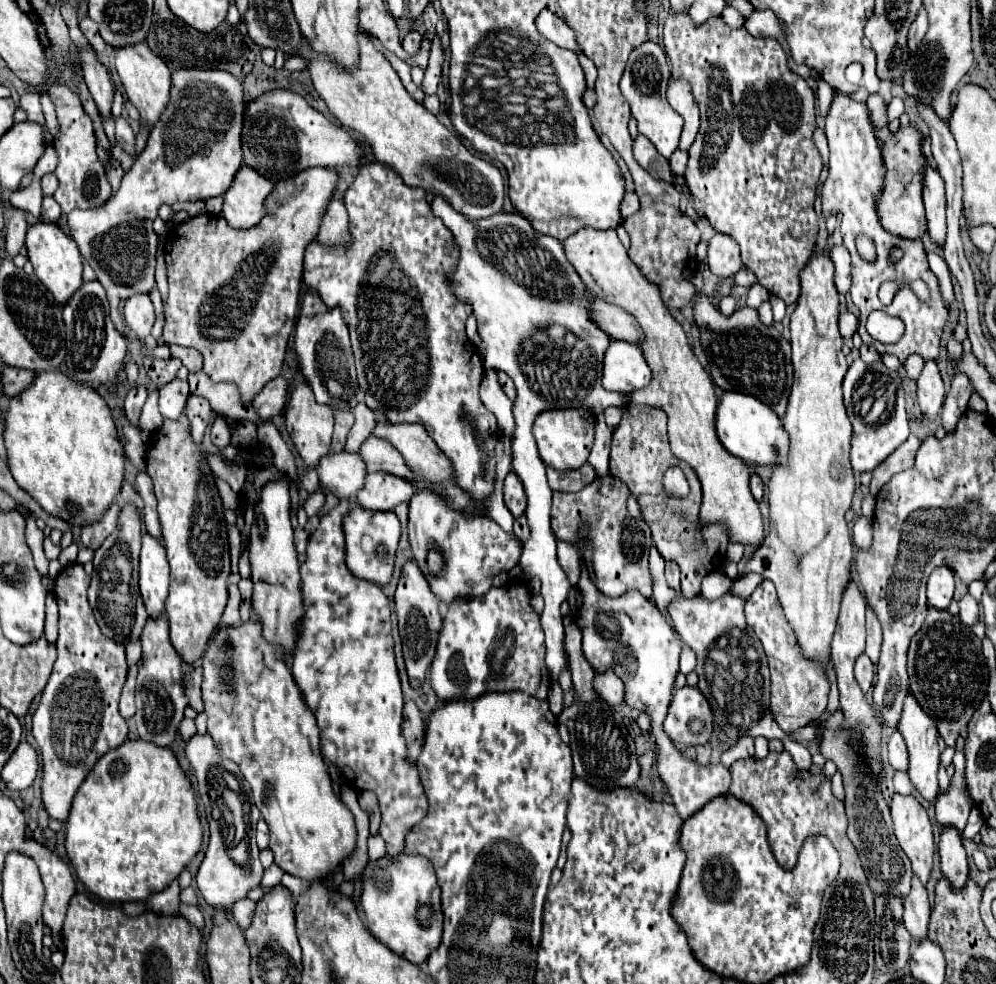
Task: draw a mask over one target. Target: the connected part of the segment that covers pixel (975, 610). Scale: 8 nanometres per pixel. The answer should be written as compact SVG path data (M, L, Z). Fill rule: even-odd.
M964 593L960 597L958 605L960 605L960 619L962 619L962 623L972 627L980 619L980 603L970 593Z

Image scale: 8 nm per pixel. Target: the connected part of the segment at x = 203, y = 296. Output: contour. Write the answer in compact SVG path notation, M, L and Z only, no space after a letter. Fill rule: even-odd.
M306 169L294 177L294 185L276 185L266 201L266 217L252 229L232 229L222 215L198 215L172 227L164 249L168 295L164 301L164 341L194 347L204 357L204 371L212 381L236 383L248 403L274 379L284 363L290 333L294 329L298 293L302 281L302 257L308 243L318 235L326 205L338 183L336 169Z

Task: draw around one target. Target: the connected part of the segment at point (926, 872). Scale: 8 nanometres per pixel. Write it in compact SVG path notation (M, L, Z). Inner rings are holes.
M894 795L890 805L894 835L912 863L914 875L920 877L922 885L928 883L932 873L934 839L928 813L912 795Z

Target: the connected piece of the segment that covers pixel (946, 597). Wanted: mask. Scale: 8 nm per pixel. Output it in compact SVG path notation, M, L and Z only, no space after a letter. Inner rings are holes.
M938 567L928 579L928 605L948 609L954 593L954 573L948 567Z

